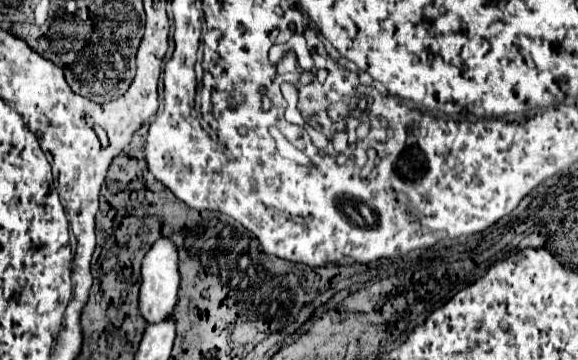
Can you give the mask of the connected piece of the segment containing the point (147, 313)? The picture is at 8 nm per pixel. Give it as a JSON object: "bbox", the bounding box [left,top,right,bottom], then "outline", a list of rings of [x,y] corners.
{"bbox":[138,237,178,325],"outline":[[[160,237],[154,243],[154,249],[150,249],[142,261],[142,285],[140,285],[140,303],[138,309],[142,317],[154,325],[158,321],[166,321],[170,317],[174,305],[176,305],[176,293],[178,293],[178,253],[174,243],[168,237]]]}

